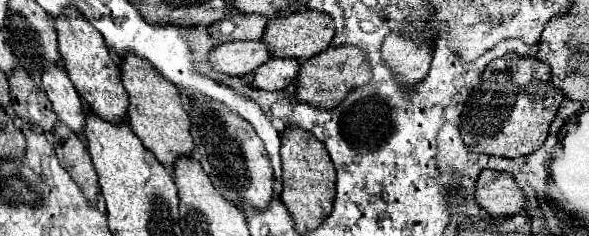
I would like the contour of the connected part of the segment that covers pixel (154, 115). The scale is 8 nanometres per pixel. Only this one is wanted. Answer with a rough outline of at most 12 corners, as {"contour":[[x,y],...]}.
{"contour":[[121,57],[133,133],[165,165],[191,155],[177,87]]}

